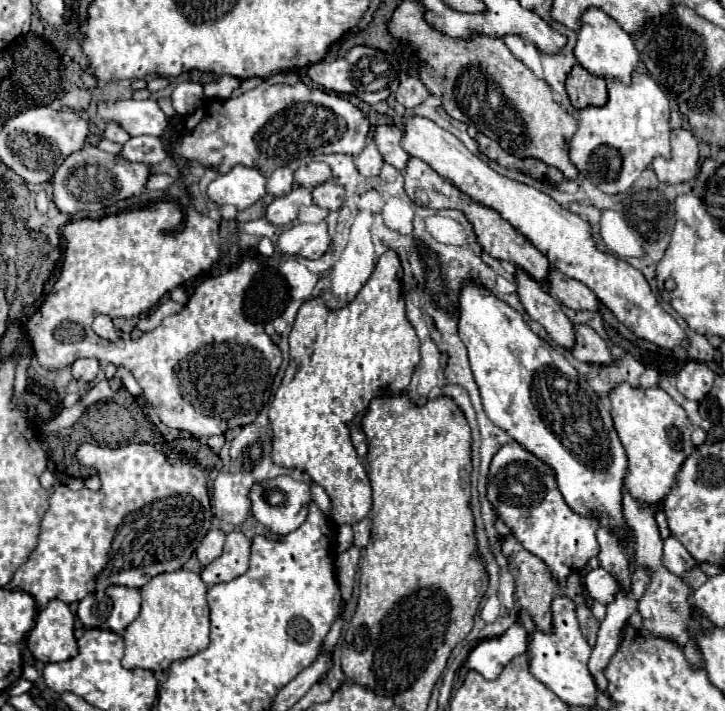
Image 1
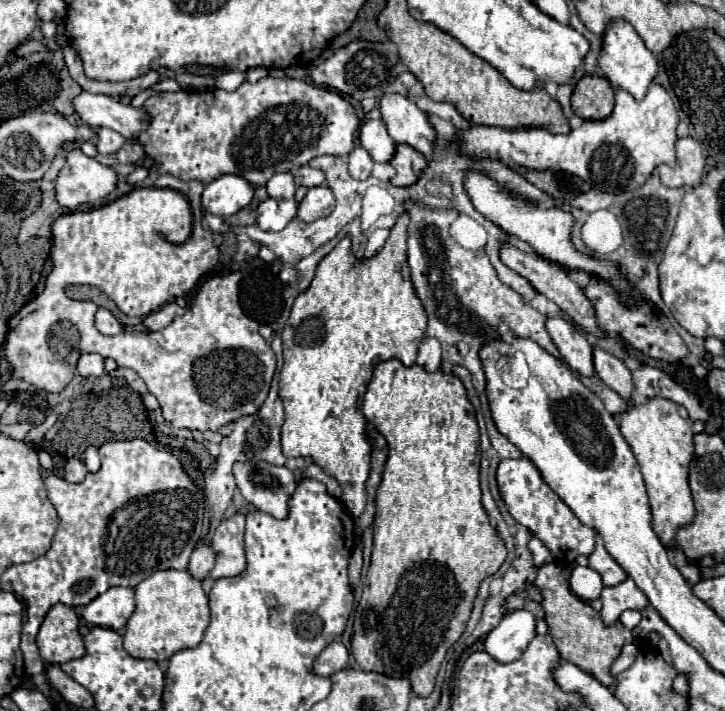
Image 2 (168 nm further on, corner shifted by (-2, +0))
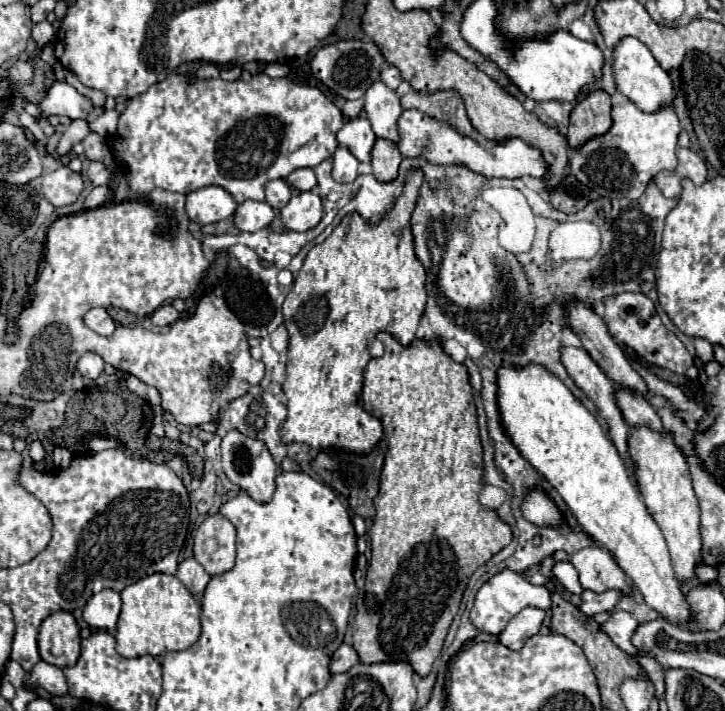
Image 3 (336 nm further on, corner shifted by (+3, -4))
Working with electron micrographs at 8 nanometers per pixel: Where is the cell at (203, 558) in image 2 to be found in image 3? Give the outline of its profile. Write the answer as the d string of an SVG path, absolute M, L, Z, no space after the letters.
M185 559L183 563L179 563L179 569L177 569L177 577L181 579L181 583L189 589L191 595L197 595L197 593L203 593L207 583L209 583L209 575L207 571L195 561L195 559Z

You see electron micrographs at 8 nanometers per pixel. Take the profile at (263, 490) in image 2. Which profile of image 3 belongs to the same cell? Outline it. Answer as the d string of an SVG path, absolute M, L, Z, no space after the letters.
M229 431L221 439L221 461L223 461L225 475L235 485L245 489L255 501L269 501L273 497L277 465L271 457L269 449L265 447L265 443L261 443L261 439L249 439L247 435L241 435L239 431Z

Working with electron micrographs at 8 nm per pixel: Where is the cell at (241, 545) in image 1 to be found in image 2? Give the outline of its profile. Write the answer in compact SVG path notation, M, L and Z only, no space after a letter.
M236 513L230 519L224 519L214 537L212 549L216 553L216 565L210 571L210 577L234 577L246 569L246 555L244 555L244 515Z

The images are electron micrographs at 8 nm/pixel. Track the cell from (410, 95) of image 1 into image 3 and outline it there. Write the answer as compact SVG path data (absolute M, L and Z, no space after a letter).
M383 65L383 69L381 69L381 81L383 81L389 89L397 89L397 85L399 85L403 79L401 79L401 73L399 73L397 67L393 67L393 65Z

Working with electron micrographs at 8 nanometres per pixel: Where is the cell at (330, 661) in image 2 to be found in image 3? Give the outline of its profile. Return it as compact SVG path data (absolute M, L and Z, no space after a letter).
M343 643L331 657L331 673L345 673L357 663L359 663L359 655L353 649L353 645Z

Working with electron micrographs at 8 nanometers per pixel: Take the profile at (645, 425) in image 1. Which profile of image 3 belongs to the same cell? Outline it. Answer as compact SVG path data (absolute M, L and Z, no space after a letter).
M637 427L631 431L629 449L637 465L635 479L639 491L647 505L647 511L651 513L651 517L655 519L667 541L675 577L679 581L689 581L695 577L695 567L701 563L701 533L699 533L699 501L691 485L687 459L681 455L679 447L675 445L669 433L663 437L647 427Z

